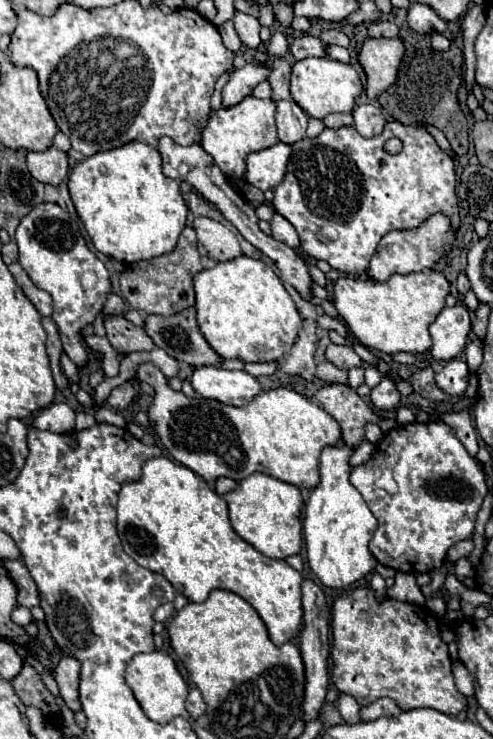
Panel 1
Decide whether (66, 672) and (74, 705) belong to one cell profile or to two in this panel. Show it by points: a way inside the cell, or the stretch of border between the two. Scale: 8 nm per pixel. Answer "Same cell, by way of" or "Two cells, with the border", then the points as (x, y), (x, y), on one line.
Same cell, by way of (66, 689)

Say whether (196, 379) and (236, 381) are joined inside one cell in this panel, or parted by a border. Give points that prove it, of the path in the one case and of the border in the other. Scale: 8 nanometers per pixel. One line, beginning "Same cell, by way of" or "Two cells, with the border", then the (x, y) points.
Same cell, by way of (218, 377)

